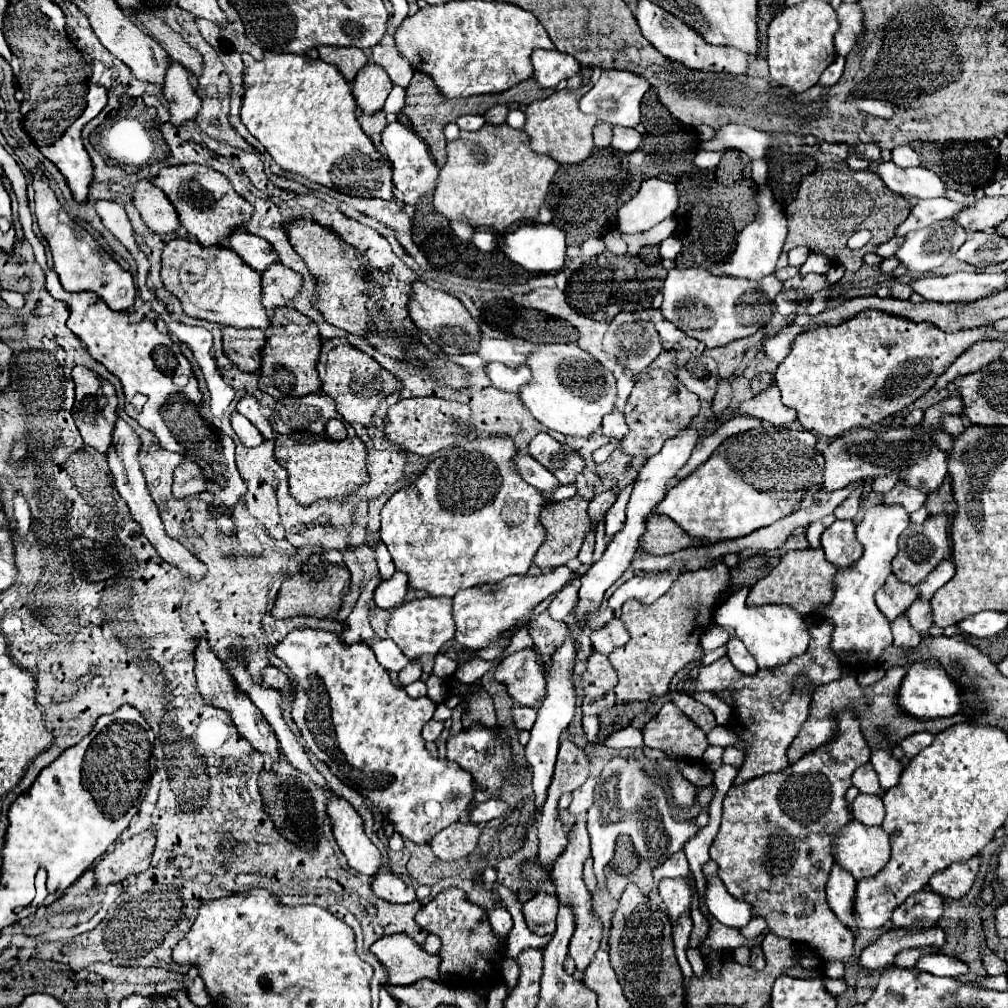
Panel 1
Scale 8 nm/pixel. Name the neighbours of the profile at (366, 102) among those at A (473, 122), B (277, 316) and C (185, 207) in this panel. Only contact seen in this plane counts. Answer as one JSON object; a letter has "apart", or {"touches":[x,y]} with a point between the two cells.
{"A":"apart","B":"apart","C":"apart"}

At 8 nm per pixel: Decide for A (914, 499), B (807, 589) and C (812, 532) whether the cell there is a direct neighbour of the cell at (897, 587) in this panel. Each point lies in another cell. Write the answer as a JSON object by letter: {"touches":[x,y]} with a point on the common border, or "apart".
{"A":"apart","B":"apart","C":"apart"}

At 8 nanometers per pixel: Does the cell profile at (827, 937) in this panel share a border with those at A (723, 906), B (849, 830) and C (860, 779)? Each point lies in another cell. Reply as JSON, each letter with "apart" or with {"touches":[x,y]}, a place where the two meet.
{"A":{"touches":[733,896]},"B":{"touches":[834,837]},"C":{"touches":[855,770]}}

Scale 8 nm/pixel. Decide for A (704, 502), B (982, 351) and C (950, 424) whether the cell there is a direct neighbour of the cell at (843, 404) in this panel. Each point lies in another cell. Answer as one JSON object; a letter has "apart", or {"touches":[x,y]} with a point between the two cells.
{"A":{"touches":[812,432]},"B":{"touches":[957,358]},"C":"apart"}

